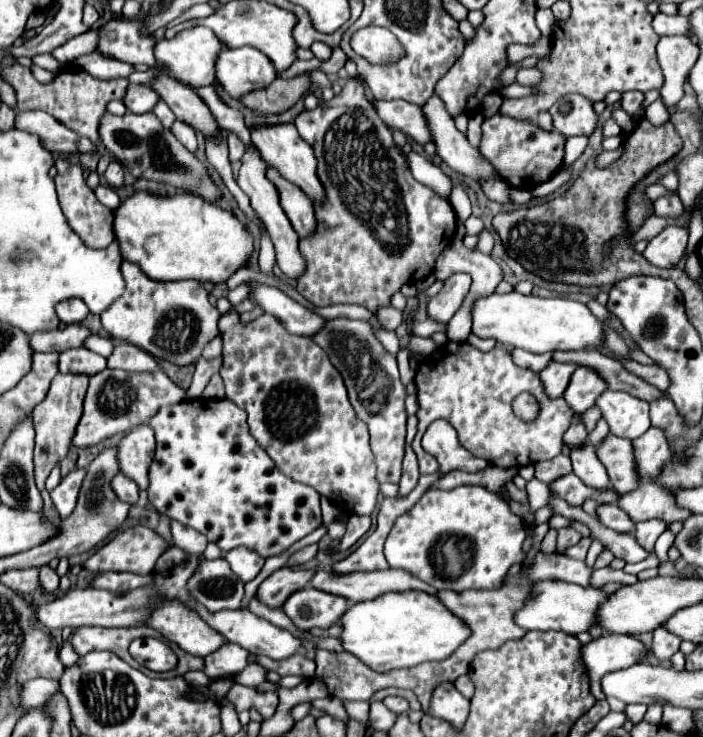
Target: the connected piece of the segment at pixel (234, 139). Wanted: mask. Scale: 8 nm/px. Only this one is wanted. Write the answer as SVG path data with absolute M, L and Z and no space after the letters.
M228 132L228 148L230 148L230 160L236 162L236 160L242 158L246 146L244 146L244 142L234 132Z

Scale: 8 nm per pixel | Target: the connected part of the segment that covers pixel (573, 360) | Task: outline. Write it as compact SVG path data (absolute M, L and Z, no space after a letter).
M552 352L554 362L564 364L576 364L576 366L588 366L608 384L610 390L622 390L628 392L640 400L654 400L662 396L660 390L656 390L652 384L644 382L642 378L628 372L620 360L606 356L606 354L582 354L582 352Z

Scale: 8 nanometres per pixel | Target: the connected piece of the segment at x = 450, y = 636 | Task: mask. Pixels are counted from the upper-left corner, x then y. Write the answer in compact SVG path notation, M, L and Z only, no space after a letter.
M404 590L404 592L386 592L374 600L364 600L352 604L344 616L338 620L342 626L340 642L342 648L350 654L354 654L358 660L362 660L368 668L376 672L390 672L396 668L412 668L416 664L428 662L428 660L444 660L448 658L462 642L468 638L466 624L450 614L432 594L418 592L418 590Z

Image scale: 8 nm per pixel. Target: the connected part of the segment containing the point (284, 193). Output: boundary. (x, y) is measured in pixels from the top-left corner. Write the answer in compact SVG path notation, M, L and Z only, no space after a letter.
M268 168L268 176L270 176L272 182L276 182L276 188L280 192L280 206L284 208L286 216L290 218L296 234L300 238L310 238L316 232L316 226L318 226L316 212L314 212L310 198L306 198L304 192L298 190L298 186L294 186L292 182L278 178L276 170Z

